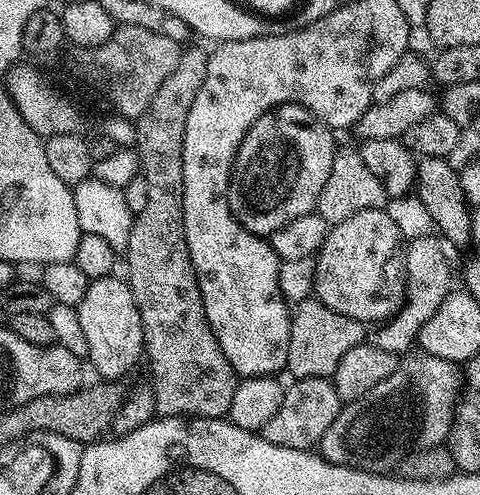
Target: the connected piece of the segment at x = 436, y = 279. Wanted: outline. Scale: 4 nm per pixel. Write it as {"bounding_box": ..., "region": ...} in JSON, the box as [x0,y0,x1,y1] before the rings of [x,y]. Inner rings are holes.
{"bounding_box":[368,235,452,354],"region":[[[437,235],[434,236],[418,236],[411,244],[409,241],[405,245],[406,294],[402,298],[402,305],[389,320],[375,323],[368,332],[369,343],[380,346],[380,350],[395,354],[409,353],[415,347],[420,330],[424,330],[424,322],[436,314],[440,302],[444,302],[446,295],[452,291],[450,260],[445,252],[447,249],[443,241]]]}

